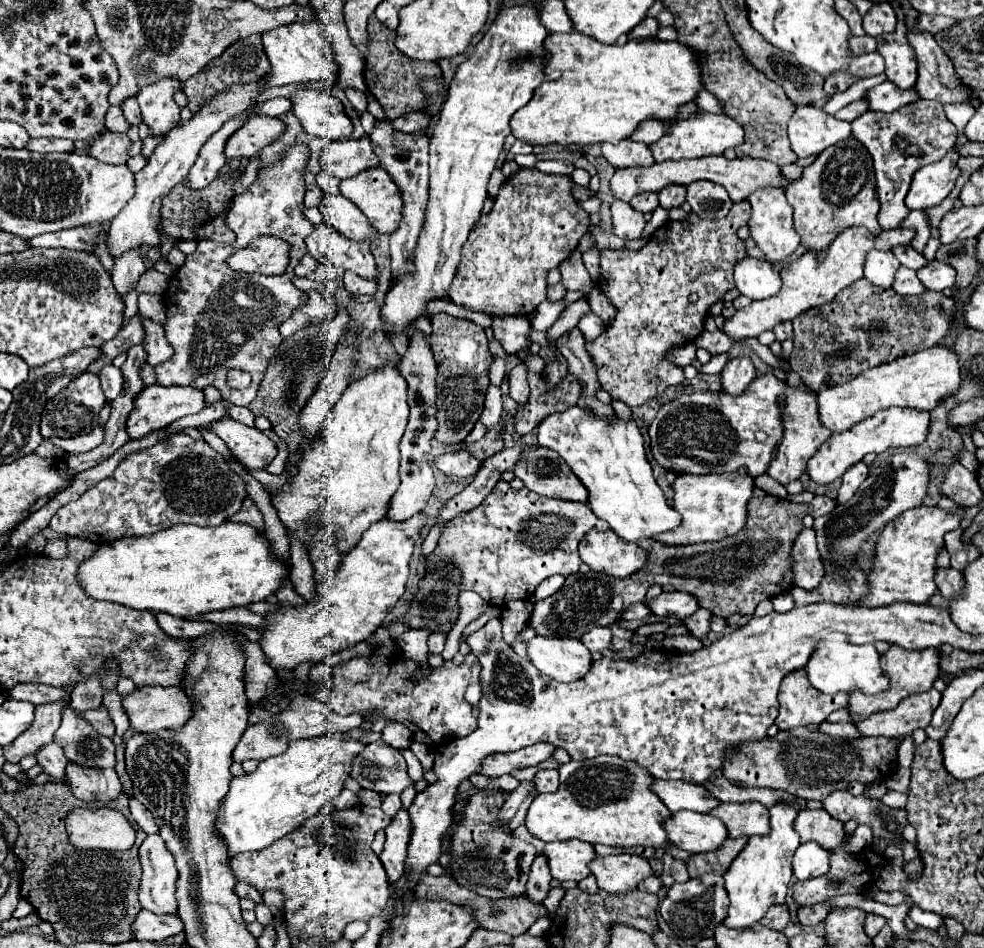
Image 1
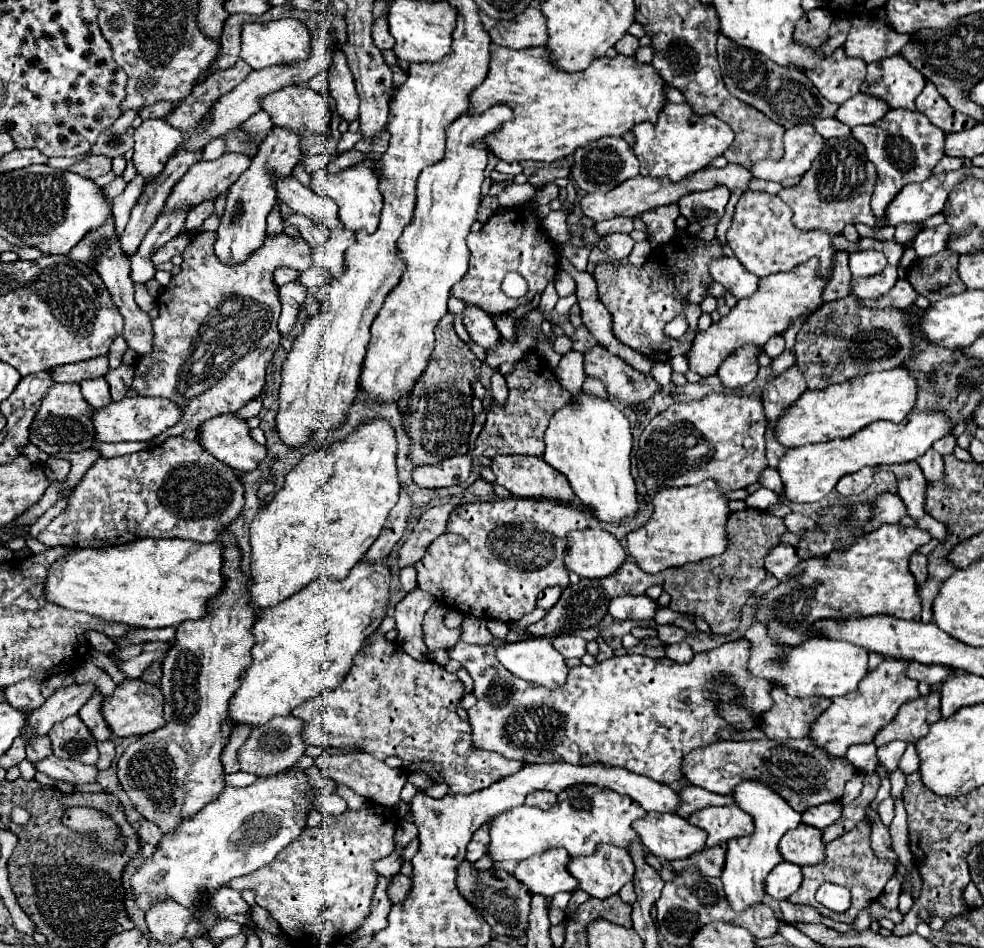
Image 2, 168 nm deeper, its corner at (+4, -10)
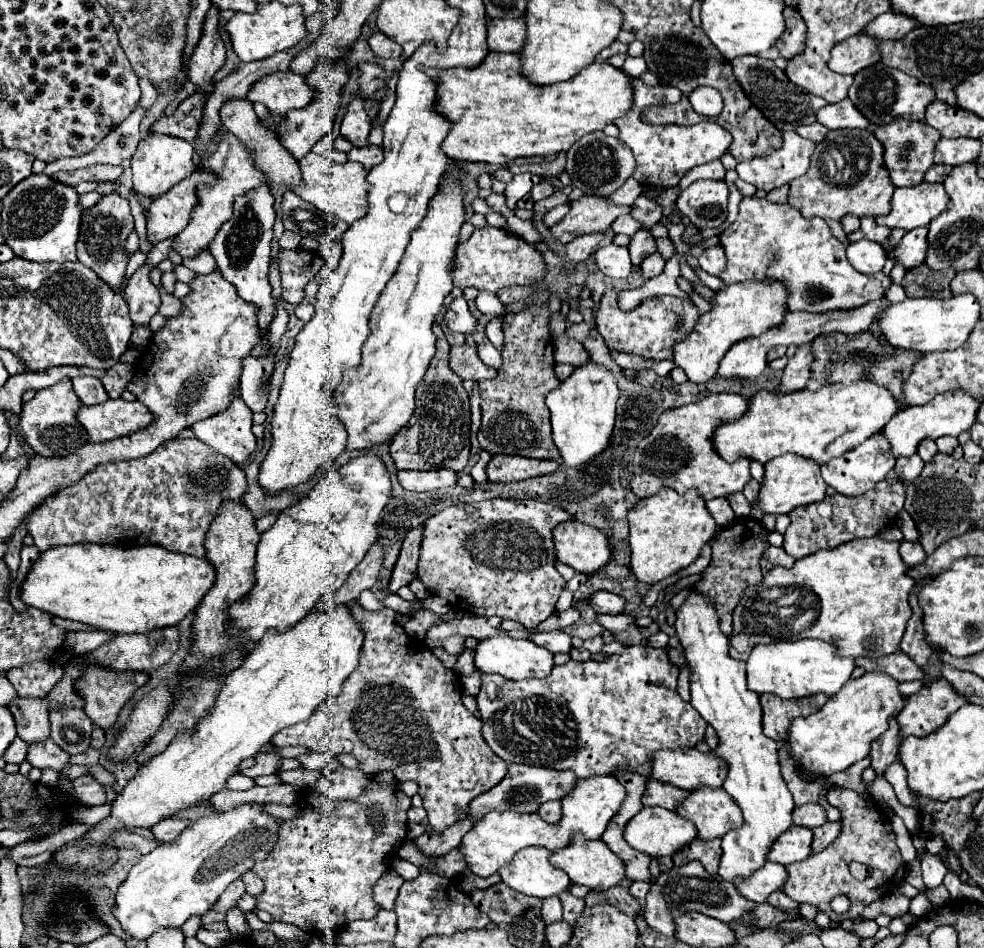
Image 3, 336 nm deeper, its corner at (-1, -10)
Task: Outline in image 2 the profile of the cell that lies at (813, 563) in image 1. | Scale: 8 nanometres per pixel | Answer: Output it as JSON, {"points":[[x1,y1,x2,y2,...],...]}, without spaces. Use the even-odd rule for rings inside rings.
{"points":[[779,544,765,558,765,570,769,574,773,574,779,582,787,582,787,580,793,580,793,572,795,572,797,564,801,564,801,562,803,560,797,556,795,546]]}

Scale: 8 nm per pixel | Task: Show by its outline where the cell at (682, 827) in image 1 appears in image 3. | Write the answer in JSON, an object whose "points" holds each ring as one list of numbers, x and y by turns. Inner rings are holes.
{"points":[[642,808,624,828,624,840,652,858,672,856,694,838,694,824,664,808]]}

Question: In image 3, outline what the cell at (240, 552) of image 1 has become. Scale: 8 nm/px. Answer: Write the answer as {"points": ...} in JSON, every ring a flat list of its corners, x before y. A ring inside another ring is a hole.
{"points":[[70,544,56,546,48,552,42,552,32,564,28,576,20,588,20,600,26,606,48,612,50,616,60,616,88,624,98,630,114,634,142,634,154,628,176,626,188,612,196,610,204,594,212,588,216,572,206,558,186,556,170,552,156,544,118,548,118,546,100,546,100,544]]}

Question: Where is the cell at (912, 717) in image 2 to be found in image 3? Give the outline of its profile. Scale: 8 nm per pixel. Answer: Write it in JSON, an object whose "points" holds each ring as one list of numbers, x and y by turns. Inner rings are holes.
{"points":[[944,678,924,684,920,692,908,696,906,706,898,714,900,738,910,734,928,736,936,728,944,726,948,716,964,704,966,700,958,696]]}

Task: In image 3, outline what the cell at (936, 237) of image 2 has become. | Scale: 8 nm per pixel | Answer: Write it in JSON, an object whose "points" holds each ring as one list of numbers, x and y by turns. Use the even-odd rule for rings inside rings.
{"points":[[914,228,912,232,906,232,904,238,892,250,886,250,886,256,892,258,896,264,902,264,906,270,920,266,928,248,926,234,928,228]]}

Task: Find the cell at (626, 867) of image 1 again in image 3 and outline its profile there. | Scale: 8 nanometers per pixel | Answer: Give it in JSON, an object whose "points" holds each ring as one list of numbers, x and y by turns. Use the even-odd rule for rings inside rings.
{"points":[[576,836,572,838,572,844,568,844,568,848,552,852,550,860,556,868,568,874,572,884,582,884,592,890,608,890,620,884,620,880,624,878,624,862,602,840,584,840,582,836]]}

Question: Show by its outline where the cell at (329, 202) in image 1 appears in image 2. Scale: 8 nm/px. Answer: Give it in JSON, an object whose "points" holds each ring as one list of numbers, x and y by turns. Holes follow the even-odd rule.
{"points":[[291,176,281,178,277,182,277,198,285,202,291,210,303,216,311,216,315,224,325,224,327,228,341,226,337,204,305,188,297,178,291,178]]}

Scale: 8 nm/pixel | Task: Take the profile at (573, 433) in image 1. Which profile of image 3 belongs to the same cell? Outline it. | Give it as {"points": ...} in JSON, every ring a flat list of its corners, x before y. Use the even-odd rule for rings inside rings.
{"points":[[586,362,546,394,546,406,552,414,552,436,564,464,582,466,608,448,616,420,618,386,614,374,596,362]]}

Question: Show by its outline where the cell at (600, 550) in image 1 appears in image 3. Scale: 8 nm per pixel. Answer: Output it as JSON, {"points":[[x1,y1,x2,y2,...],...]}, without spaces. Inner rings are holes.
{"points":[[578,520,558,524,552,532,554,552,562,564,572,566,576,572,594,574,612,556,608,538,598,530]]}

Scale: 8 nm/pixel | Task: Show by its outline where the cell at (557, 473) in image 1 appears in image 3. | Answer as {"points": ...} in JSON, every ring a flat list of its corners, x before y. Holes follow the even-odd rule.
{"points":[[494,454,486,466,486,476,490,482,514,482,514,480,542,476,554,470,558,470,556,460,536,460,536,458,522,458,510,454]]}

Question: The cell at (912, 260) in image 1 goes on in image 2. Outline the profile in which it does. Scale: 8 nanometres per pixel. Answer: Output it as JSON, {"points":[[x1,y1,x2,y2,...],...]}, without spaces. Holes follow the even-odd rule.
{"points":[[883,242,883,244,881,244,881,250,883,250,883,254,887,256,889,264,899,266,899,262,901,262,901,258,903,258,903,246,901,246,899,242]]}

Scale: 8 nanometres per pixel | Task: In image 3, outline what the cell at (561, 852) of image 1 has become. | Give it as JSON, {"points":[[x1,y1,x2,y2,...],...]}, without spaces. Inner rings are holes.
{"points":[[524,848,516,852,516,856,500,868,500,878,510,888,536,896,536,898,548,898,558,896,570,886,570,878,566,872,554,868,548,862,550,850,546,848]]}

